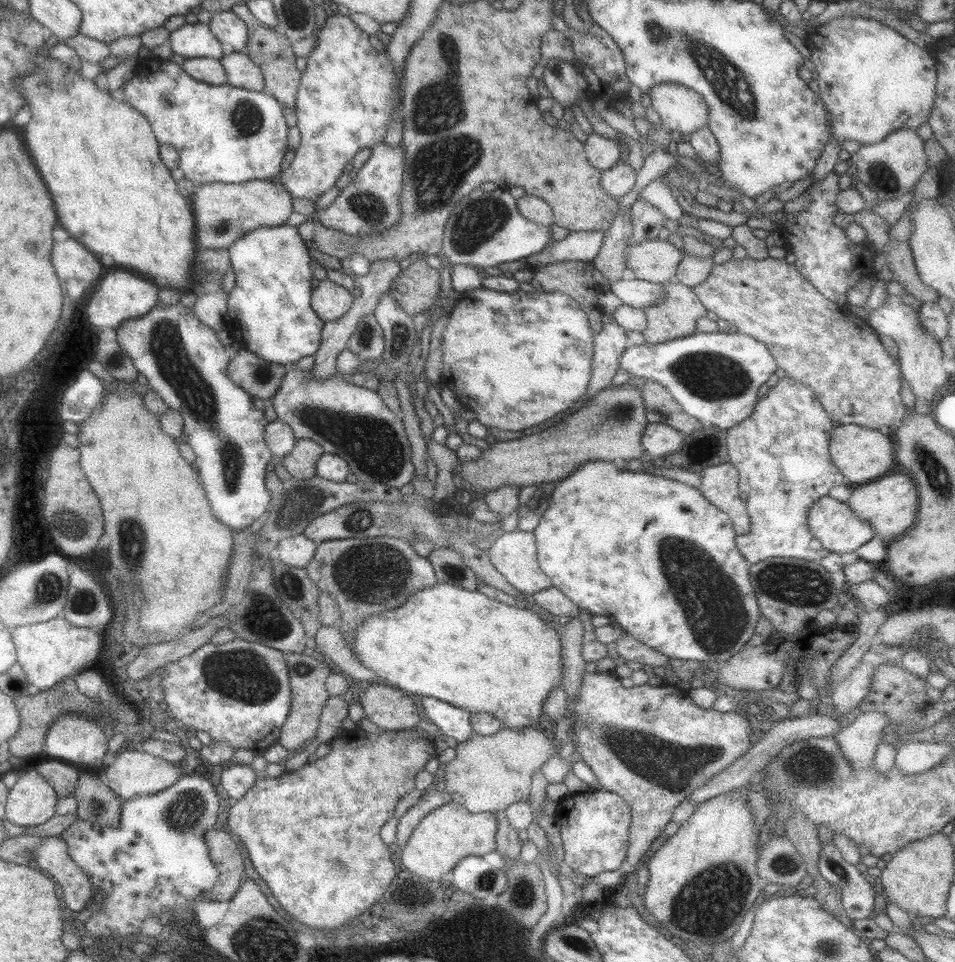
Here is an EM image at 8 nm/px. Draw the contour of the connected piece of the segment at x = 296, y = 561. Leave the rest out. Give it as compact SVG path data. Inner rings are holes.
M304 533L280 539L275 558L284 565L305 569L315 556L318 544Z

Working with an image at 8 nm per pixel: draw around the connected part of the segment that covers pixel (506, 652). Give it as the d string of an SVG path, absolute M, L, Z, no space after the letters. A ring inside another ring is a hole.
M437 583L435 586L424 588L420 592L416 592L404 606L396 608L396 610L388 610L386 614L378 614L365 618L364 625L354 634L354 642L350 644L350 649L354 655L360 659L360 662L376 672L381 682L386 681L388 685L396 689L410 692L413 695L436 698L438 700L448 702L452 706L458 706L470 713L486 712L492 714L494 718L502 720L510 729L522 729L534 724L542 716L544 700L554 691L563 680L562 675L562 645L560 633L558 630L550 627L545 620L539 618L532 610L520 609L514 606L508 606L503 602L494 598L488 598L479 591L470 591L445 583Z

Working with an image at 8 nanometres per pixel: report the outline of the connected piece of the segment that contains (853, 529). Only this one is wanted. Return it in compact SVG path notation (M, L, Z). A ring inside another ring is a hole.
M830 495L816 500L808 510L808 525L830 553L854 553L876 536L870 523L860 519L846 502Z

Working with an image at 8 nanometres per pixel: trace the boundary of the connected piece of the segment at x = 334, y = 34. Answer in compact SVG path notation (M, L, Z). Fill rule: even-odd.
M341 13L330 15L316 36L314 51L306 57L307 70L301 77L295 107L302 141L295 150L292 163L281 171L281 183L295 198L316 203L324 192L334 188L346 164L352 162L358 151L381 143L386 135L387 126L391 126L393 114L397 114L397 100L402 100L397 86L400 85L402 89L403 82L395 78L388 50L377 52L368 37L369 34L366 34L350 16Z

